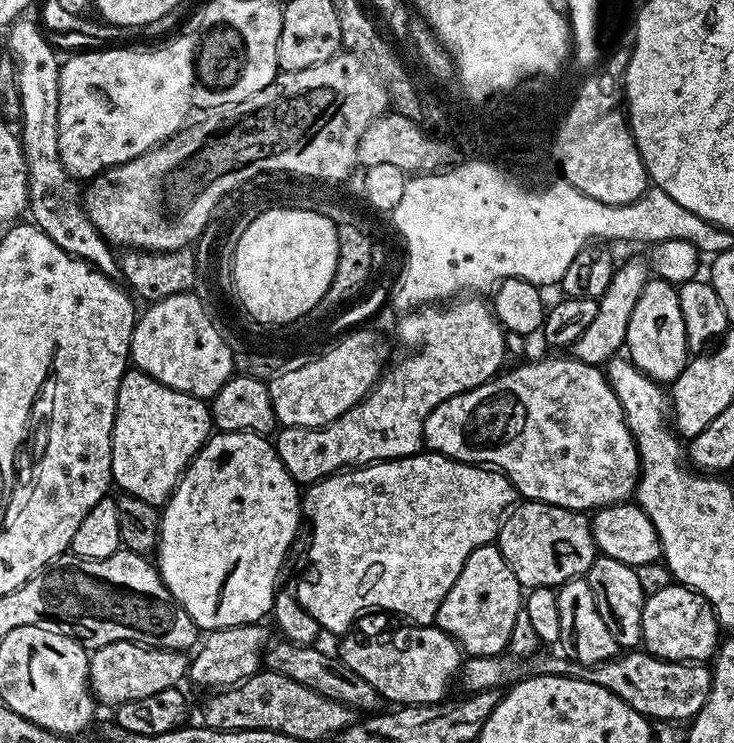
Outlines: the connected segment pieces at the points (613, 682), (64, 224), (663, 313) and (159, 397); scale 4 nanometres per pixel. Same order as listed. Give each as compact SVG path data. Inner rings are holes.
M628 650L611 660L587 668L585 664L567 655L550 656L546 652L534 656L520 657L511 654L498 656L468 656L460 665L458 684L468 694L495 692L505 689L529 676L575 676L578 680L589 680L606 690L610 690L622 702L652 722L691 721L702 710L712 685L712 670L704 662L663 660L647 650ZM660 720L660 721L656 721Z
M28 19L12 21L6 29L6 35L12 47L10 59L16 65L16 88L20 94L19 119L24 122L18 135L20 143L24 145L24 155L28 157L28 208L31 223L37 224L47 236L54 238L54 242L58 242L66 254L93 264L102 274L119 277L117 257L112 257L113 245L104 240L94 222L90 222L84 209L81 181L68 173L60 157L58 82L61 57L56 57L51 42L40 33L41 25Z
M659 278L649 279L638 302L634 302L624 342L627 359L651 380L668 386L678 378L678 374L682 374L690 359L690 349L686 342L686 322L682 322L682 306L677 285L667 284Z
M139 370L124 373L118 386L112 427L112 482L125 496L163 506L189 462L213 431L212 413L205 401L174 390Z

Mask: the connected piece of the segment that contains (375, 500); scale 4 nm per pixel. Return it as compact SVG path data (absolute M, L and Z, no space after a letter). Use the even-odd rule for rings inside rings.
M421 450L414 456L403 456L400 460L382 460L359 468L336 472L333 476L327 476L317 484L307 485L302 496L302 508L307 519L308 516L312 519L312 549L309 550L308 556L316 563L316 581L313 584L295 585L294 591L298 602L302 602L306 614L313 616L325 633L347 633L351 629L348 627L351 626L352 619L359 612L366 611L367 608L381 608L384 612L397 612L398 615L408 619L405 621L416 626L431 625L436 619L442 598L446 598L450 586L454 586L458 574L462 574L462 566L466 566L466 558L470 558L470 554L478 546L495 541L502 517L517 503L517 500L516 488L504 473L479 464L463 464L452 460L449 456L443 456L441 452L431 450Z

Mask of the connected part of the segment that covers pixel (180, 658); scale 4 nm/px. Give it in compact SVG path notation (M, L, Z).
M110 642L88 657L87 687L101 705L115 706L134 698L158 694L158 690L177 687L188 675L189 657L169 648L145 648L134 642Z

